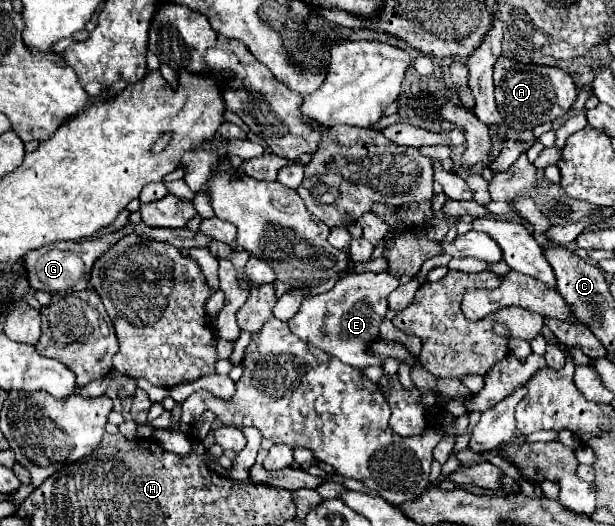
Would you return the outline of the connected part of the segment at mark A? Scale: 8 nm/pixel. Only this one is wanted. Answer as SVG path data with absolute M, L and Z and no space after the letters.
M500 56L500 60L496 62L494 82L496 82L498 110L504 116L504 122L508 122L510 130L516 132L532 130L538 124L564 118L572 110L578 96L576 84L564 70L550 68L550 66L518 64L504 56Z

